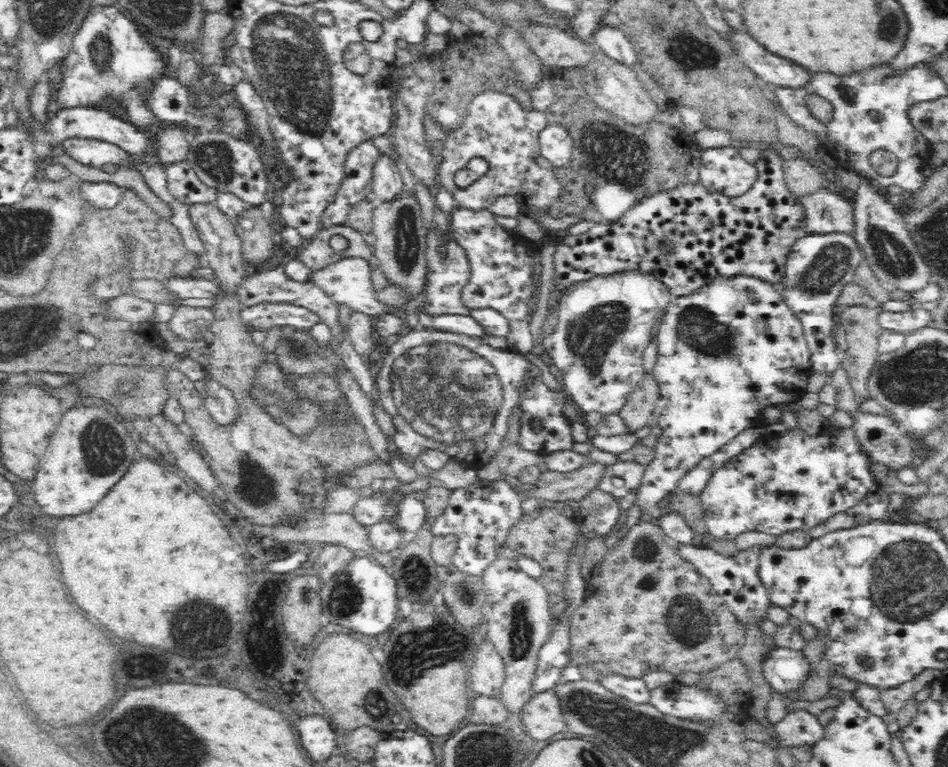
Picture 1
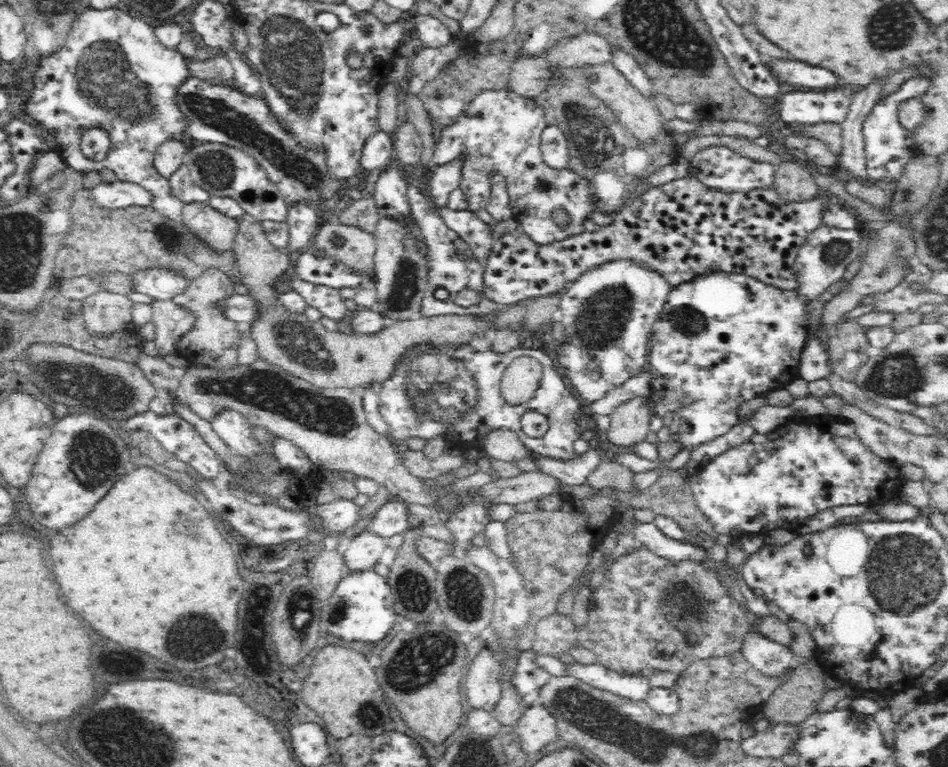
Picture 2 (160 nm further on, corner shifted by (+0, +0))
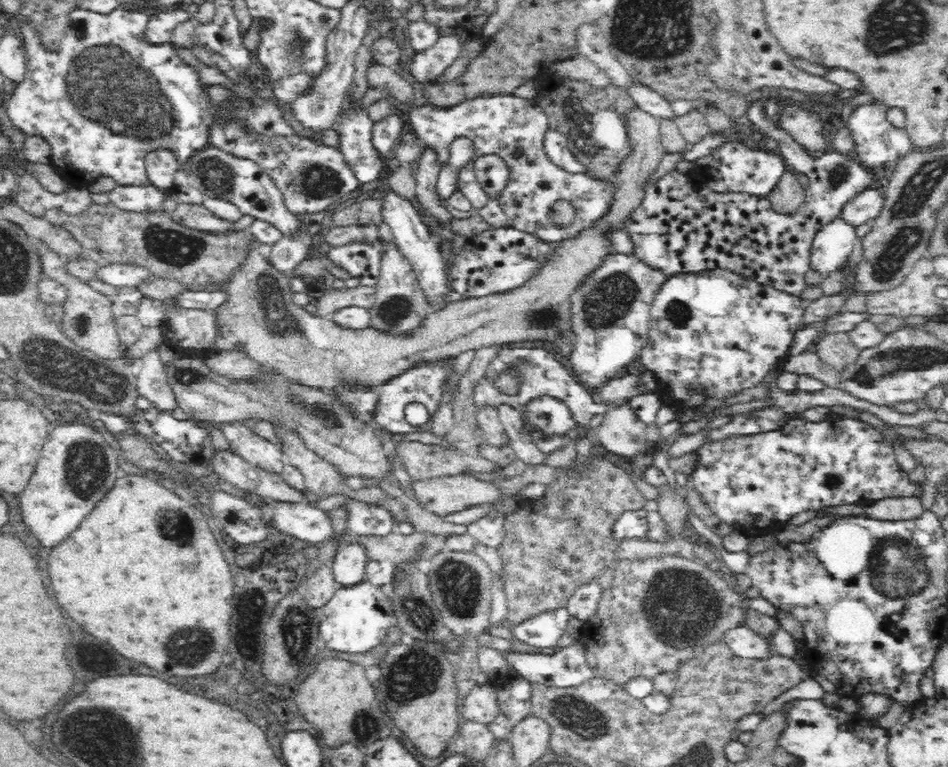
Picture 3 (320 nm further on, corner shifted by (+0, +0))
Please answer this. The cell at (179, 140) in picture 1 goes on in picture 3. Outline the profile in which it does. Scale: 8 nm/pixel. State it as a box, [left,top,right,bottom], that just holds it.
[145,148,185,191]

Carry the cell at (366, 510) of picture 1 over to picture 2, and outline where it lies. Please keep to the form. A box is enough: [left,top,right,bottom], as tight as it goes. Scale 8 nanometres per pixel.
[316,498,362,537]

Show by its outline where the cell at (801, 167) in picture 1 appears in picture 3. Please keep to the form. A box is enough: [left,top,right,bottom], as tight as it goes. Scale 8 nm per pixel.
[766,170,806,213]

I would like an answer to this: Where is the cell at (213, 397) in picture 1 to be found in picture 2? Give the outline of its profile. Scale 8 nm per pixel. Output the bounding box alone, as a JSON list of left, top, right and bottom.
[208,409,259,457]

